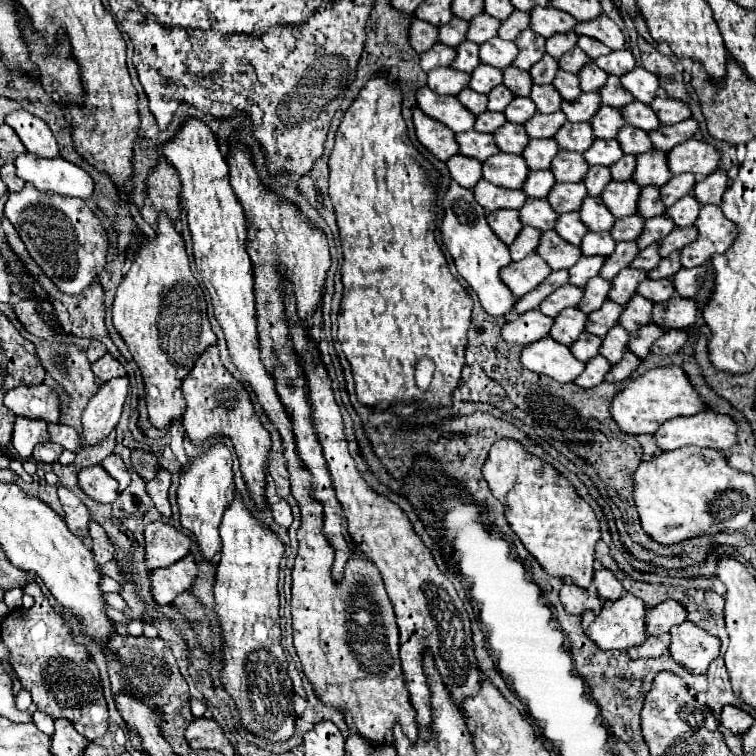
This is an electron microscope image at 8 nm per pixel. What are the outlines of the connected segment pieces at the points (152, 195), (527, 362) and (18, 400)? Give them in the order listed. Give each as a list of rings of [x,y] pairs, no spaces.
[[[159,157],[147,179],[147,197],[141,209],[143,219],[151,227],[155,227],[157,213],[167,211],[169,217],[175,221],[179,207],[179,191],[181,179],[177,175],[177,169],[165,157]]]
[[[553,337],[539,339],[537,343],[531,343],[521,353],[521,363],[535,373],[549,375],[561,383],[573,381],[585,371],[585,363],[581,363],[569,347],[563,343],[557,343]]]
[[[45,383],[37,387],[15,387],[13,391],[5,393],[5,407],[15,415],[31,417],[31,419],[45,419],[57,423],[61,417],[61,399],[55,389],[47,387]]]

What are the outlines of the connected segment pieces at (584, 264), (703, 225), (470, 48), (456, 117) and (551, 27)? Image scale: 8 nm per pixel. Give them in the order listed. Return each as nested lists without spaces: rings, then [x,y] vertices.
[[[581,257],[571,269],[569,269],[569,281],[571,285],[585,287],[585,283],[599,275],[601,267],[605,263],[605,257]]]
[[[703,205],[695,227],[699,229],[697,241],[681,249],[683,267],[705,265],[715,253],[727,251],[729,243],[733,243],[733,235],[737,235],[737,227],[725,219],[717,205]]]
[[[469,41],[461,43],[457,47],[457,59],[453,61],[451,67],[459,69],[459,71],[465,71],[465,73],[471,73],[477,65],[481,65],[481,59],[479,59],[477,51],[479,51],[477,43],[469,43]]]
[[[423,87],[417,93],[417,103],[429,117],[441,121],[455,133],[473,131],[475,115],[469,115],[469,111],[465,111],[465,107],[461,107],[459,99],[453,95],[437,95],[429,87]]]
[[[535,7],[531,11],[531,29],[543,35],[545,39],[555,33],[567,33],[577,27],[577,19],[565,15],[565,11],[557,11],[555,7]]]

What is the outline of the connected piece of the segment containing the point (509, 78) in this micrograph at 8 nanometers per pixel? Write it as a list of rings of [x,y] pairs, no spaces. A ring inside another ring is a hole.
[[[507,67],[507,69],[503,69],[503,85],[509,87],[515,95],[527,97],[531,93],[533,79],[531,79],[529,71],[521,71],[517,67]]]

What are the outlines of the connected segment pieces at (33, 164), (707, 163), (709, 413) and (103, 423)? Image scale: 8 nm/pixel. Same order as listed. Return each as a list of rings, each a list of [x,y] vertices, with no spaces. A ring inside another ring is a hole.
[[[31,153],[17,157],[17,175],[27,183],[33,183],[39,191],[57,193],[63,197],[89,199],[95,191],[95,183],[81,167],[65,159],[39,159]]]
[[[689,139],[687,143],[681,143],[667,153],[669,169],[673,175],[695,173],[697,177],[707,177],[719,167],[719,159],[719,149],[699,139]]]
[[[705,409],[697,415],[665,421],[657,429],[655,437],[657,437],[657,445],[663,451],[679,449],[685,445],[727,451],[739,443],[737,431],[739,431],[739,423],[733,417],[713,409]]]
[[[129,375],[115,377],[103,383],[97,395],[83,411],[83,443],[95,445],[107,437],[119,423],[125,399],[129,395]]]

